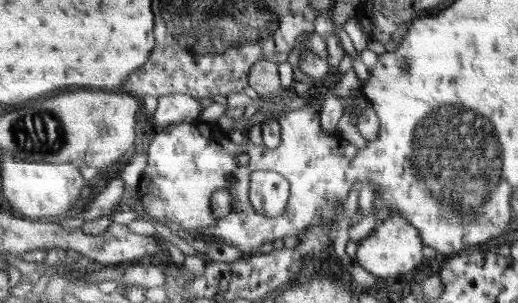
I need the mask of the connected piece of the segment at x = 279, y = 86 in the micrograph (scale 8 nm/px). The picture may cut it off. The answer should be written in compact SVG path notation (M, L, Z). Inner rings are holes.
M270 60L256 61L251 68L249 86L261 97L276 99L285 92L279 72L279 63Z

